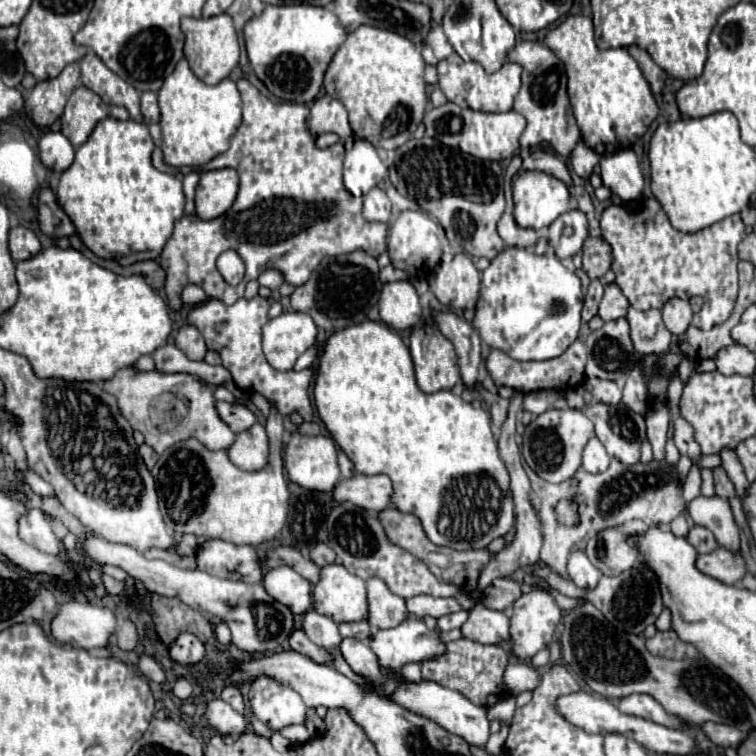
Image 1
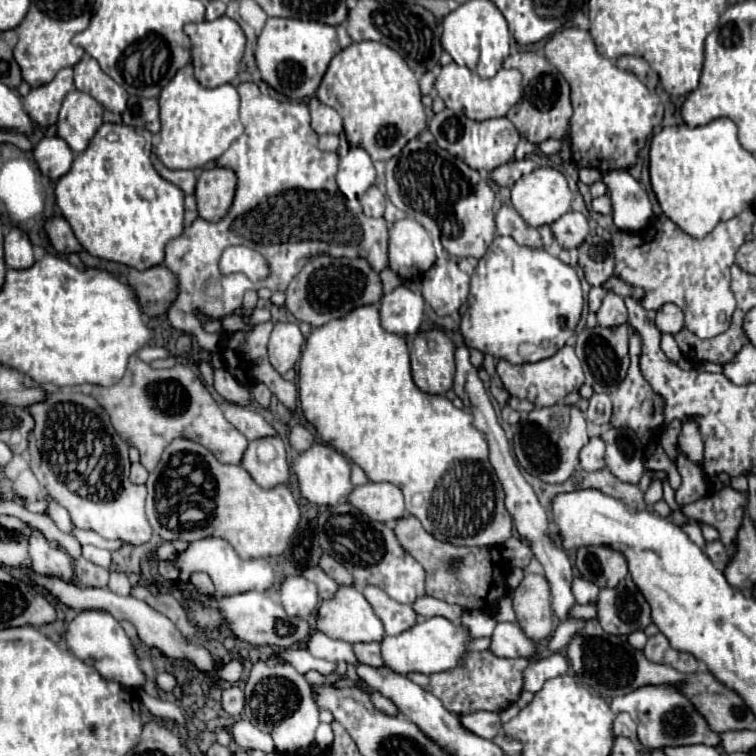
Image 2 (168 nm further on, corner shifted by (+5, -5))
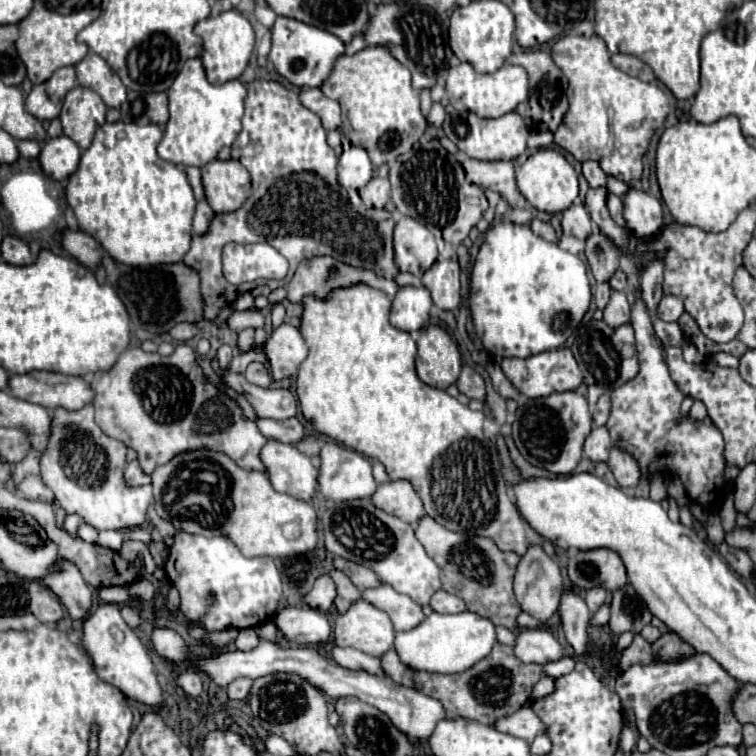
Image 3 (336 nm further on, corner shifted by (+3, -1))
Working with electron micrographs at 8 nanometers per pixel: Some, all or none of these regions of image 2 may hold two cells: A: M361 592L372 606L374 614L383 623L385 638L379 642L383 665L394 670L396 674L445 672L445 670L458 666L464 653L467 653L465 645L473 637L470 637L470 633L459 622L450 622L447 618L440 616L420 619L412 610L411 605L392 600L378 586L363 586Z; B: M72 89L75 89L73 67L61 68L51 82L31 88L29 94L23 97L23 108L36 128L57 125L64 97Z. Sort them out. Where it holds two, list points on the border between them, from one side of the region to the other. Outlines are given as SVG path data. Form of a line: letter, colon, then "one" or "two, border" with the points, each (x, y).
A: two, border (420, 619), (404, 631), (395, 635), (385, 636)
B: one

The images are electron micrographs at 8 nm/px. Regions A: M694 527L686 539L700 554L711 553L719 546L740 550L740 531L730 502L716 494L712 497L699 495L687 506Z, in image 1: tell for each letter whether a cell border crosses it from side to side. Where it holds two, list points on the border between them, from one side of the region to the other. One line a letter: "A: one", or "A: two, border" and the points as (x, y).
A: two, border (695, 525), (704, 526), (719, 545)

